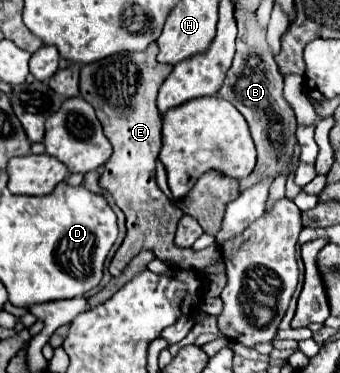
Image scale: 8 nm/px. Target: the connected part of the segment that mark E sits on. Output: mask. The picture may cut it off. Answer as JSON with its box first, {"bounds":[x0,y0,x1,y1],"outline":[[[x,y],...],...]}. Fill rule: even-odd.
{"bounds":[81,44,221,276],"outline":[[[151,44],[145,52],[123,52],[81,68],[81,98],[95,108],[97,118],[103,124],[103,132],[113,146],[113,154],[103,164],[99,174],[99,186],[113,196],[115,204],[127,218],[127,236],[111,260],[111,276],[119,276],[129,260],[143,250],[151,250],[155,258],[181,270],[201,272],[221,260],[219,246],[194,251],[191,248],[177,248],[173,242],[175,228],[183,212],[175,208],[155,184],[155,162],[161,150],[161,114],[155,106],[155,98],[173,68],[159,64],[155,56],[157,44]]]}

